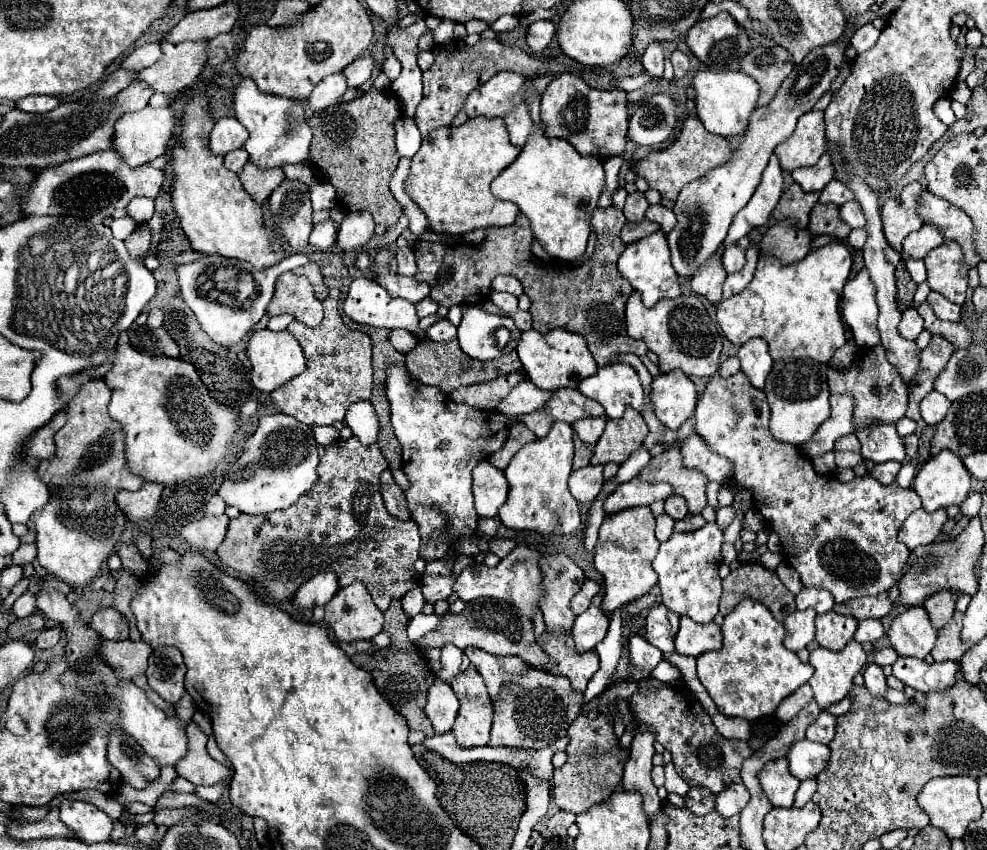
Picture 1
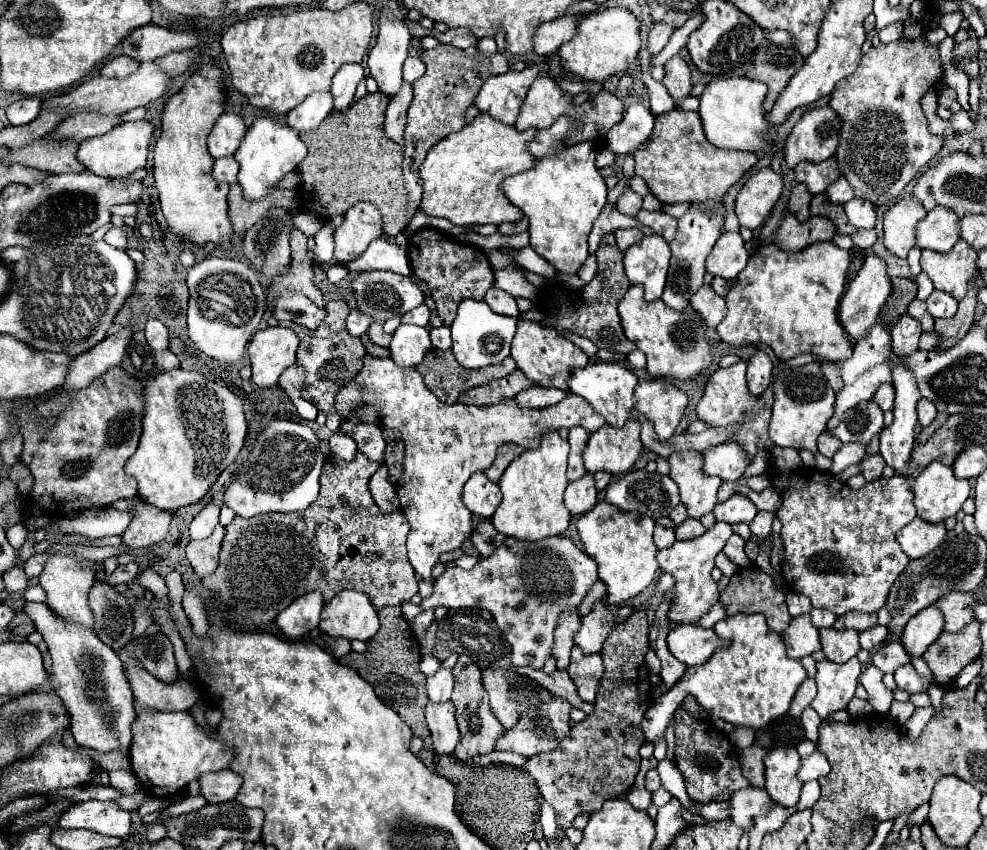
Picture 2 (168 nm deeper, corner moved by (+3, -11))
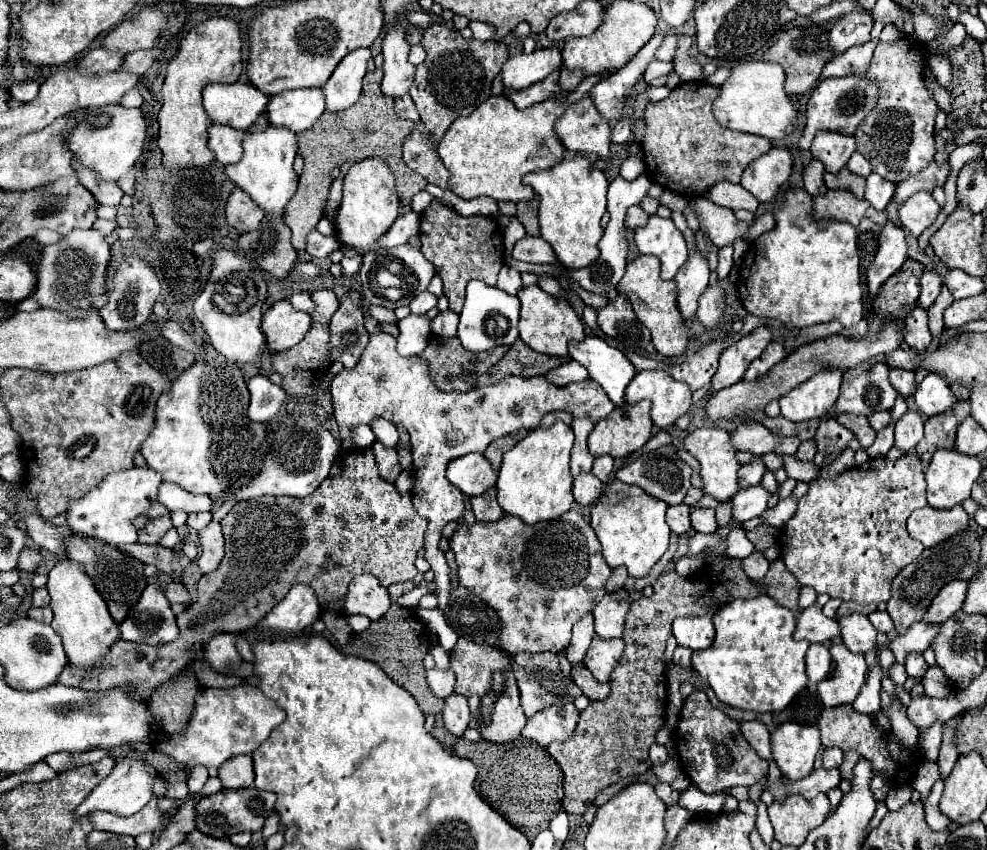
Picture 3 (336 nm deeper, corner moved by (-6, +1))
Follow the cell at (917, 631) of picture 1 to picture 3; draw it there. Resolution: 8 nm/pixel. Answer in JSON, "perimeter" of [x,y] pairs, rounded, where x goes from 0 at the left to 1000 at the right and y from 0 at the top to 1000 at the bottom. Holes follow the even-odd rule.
{"perimeter":[[[966,682],[961,687],[957,687],[957,692],[953,692],[953,696],[945,704],[941,718],[935,725],[935,732],[939,734],[955,734],[957,729],[961,729],[968,720],[974,718],[976,706],[978,706],[978,696],[980,696],[980,685],[976,682]]]}

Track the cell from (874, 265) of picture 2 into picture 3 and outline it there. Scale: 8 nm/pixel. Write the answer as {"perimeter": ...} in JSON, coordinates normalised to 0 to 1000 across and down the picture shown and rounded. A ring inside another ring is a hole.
{"perimeter":[[[899,264],[893,271],[891,278],[891,294],[887,299],[887,306],[878,315],[876,322],[876,336],[878,336],[878,351],[884,353],[893,339],[893,334],[903,327],[919,306],[919,285],[917,273],[905,264]]]}

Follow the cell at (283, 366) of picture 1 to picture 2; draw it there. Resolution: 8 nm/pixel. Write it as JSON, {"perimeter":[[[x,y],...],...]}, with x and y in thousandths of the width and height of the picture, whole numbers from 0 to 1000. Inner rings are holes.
{"perimeter":[[[272,384],[270,388],[261,388],[259,395],[251,405],[251,416],[255,426],[255,447],[263,456],[274,456],[282,452],[284,440],[300,426],[300,409],[302,409],[302,395],[288,384]]]}

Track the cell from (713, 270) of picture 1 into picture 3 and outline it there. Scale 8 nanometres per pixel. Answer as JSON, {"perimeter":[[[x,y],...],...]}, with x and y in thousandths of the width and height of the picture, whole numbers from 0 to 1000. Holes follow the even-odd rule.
{"perimeter":[[[720,334],[716,336],[716,341],[710,346],[708,351],[708,365],[706,365],[706,374],[710,376],[710,381],[714,386],[724,386],[728,374],[735,367],[735,344],[730,339],[730,334]]]}

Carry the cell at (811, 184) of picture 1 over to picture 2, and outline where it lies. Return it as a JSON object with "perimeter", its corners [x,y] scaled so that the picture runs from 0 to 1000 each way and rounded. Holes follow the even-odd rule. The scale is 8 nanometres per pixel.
{"perimeter":[[[845,184],[831,193],[819,193],[819,191],[809,193],[804,202],[806,202],[806,212],[815,214],[823,228],[835,226],[845,212],[851,209],[851,200]]]}

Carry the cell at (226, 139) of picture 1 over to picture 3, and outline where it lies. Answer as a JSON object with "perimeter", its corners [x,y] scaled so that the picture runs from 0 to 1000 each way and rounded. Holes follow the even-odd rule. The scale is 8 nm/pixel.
{"perimeter":[[[214,99],[206,108],[206,125],[214,144],[252,153],[260,136],[268,129],[273,115],[256,104],[256,99]]]}

